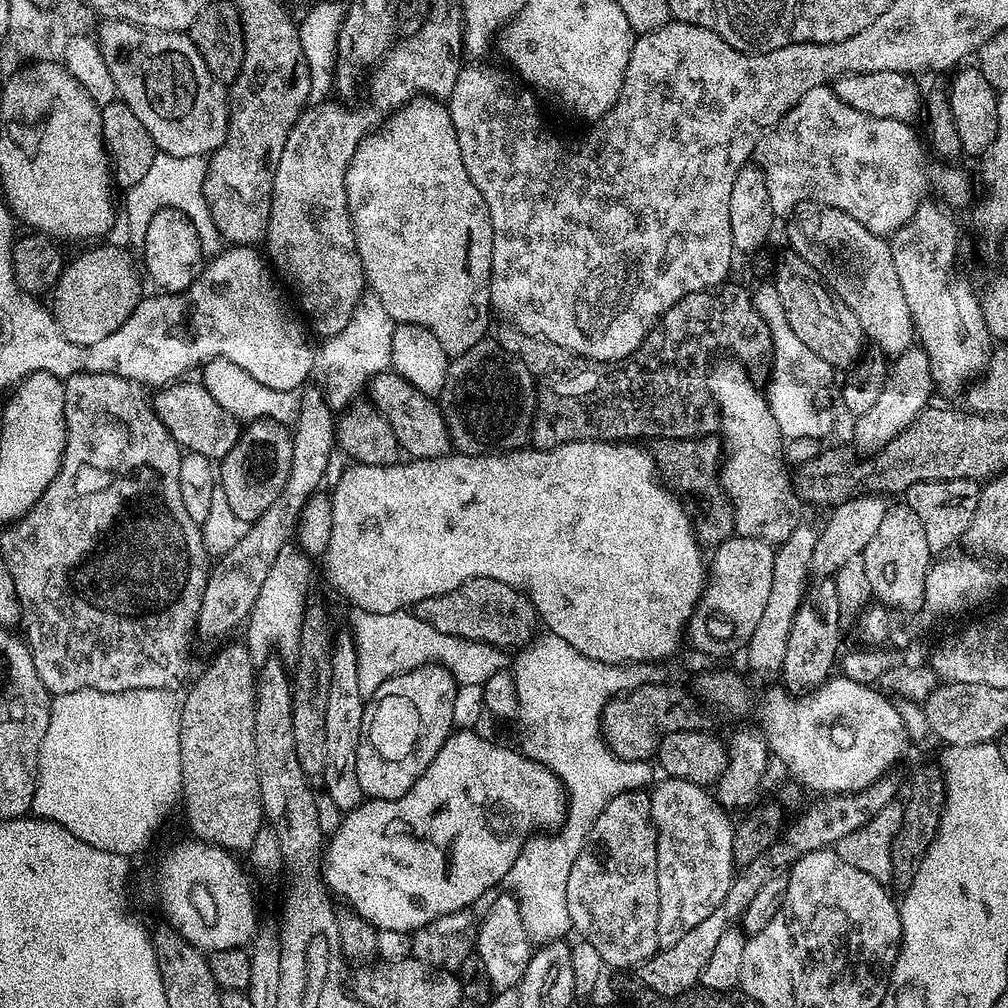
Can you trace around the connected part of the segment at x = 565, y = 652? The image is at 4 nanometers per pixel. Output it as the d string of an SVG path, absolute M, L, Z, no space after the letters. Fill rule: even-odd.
M537 635L523 649L524 660L513 663L510 668L516 679L518 720L524 723L524 741L518 748L528 759L543 764L561 780L567 796L569 792L572 805L568 812L574 819L595 818L617 792L644 790L653 783L648 760L619 760L608 749L602 735L601 716L604 705L613 696L625 695L644 684L661 683L661 665L598 662L586 658L586 654L574 650L562 638L543 635Z

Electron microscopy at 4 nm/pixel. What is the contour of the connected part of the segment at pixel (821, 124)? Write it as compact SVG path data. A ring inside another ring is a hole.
M828 86L815 88L804 93L804 97L773 128L769 128L763 133L762 143L758 148L758 166L764 171L764 177L766 178L768 205L772 207L772 211L777 217L784 216L787 212L789 214L795 213L805 202L811 202L813 205L826 208L837 208L846 214L850 214L850 218L862 222L862 226L866 226L866 230L870 230L875 236L885 238L892 236L915 214L916 207L922 200L920 188L924 188L928 184L928 176L924 173L924 148L920 145L920 140L916 137L916 132L912 127L911 123L902 120L876 118L870 114L864 114L862 110L854 110L854 106L842 102L842 98L838 98L835 91Z

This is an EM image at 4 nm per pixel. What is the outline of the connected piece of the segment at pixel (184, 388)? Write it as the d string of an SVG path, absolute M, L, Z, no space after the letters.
M173 382L161 387L156 397L151 397L150 403L156 417L170 430L174 442L181 449L197 452L207 456L209 460L218 462L234 448L242 431L242 424L235 416L228 416L214 398L204 389L203 383L184 384L188 382Z

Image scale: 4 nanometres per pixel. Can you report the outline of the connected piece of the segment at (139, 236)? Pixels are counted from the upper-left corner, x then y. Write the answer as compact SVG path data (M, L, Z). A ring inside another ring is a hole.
M165 152L156 155L142 180L123 193L122 208L128 211L128 236L136 246L143 245L147 226L155 212L160 208L176 208L188 216L205 253L216 254L221 251L220 231L214 226L204 197L207 169L205 157L202 156L171 156Z

